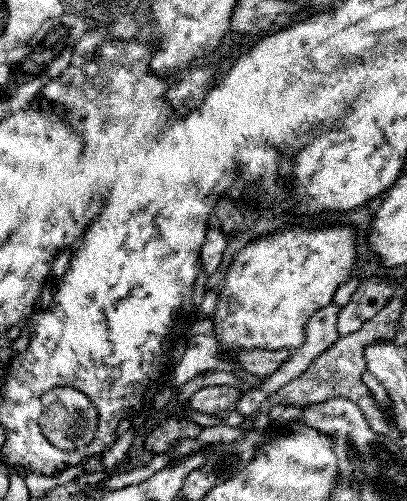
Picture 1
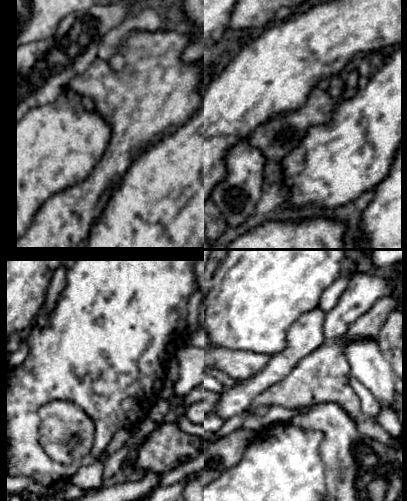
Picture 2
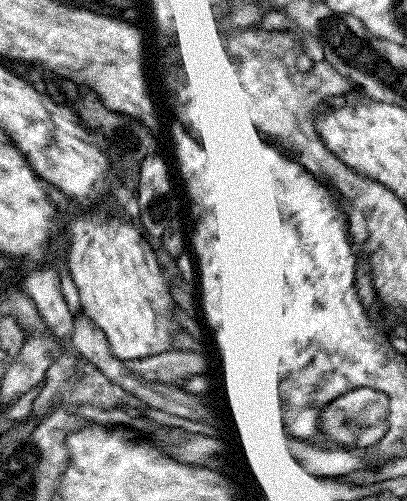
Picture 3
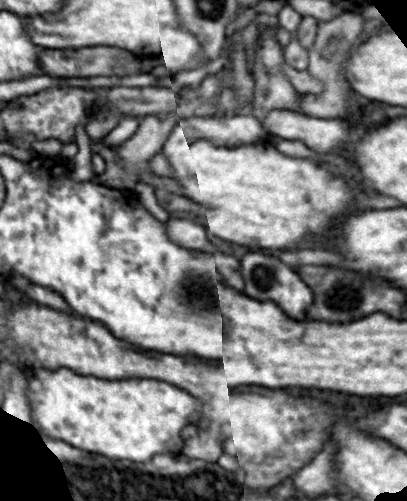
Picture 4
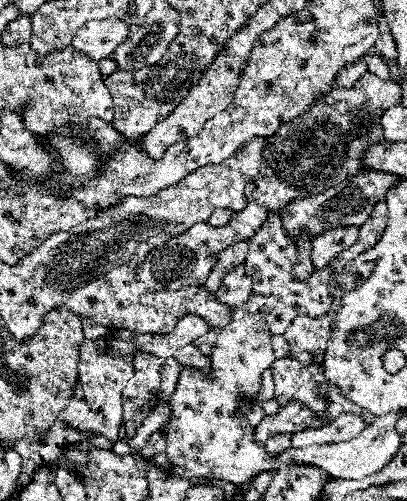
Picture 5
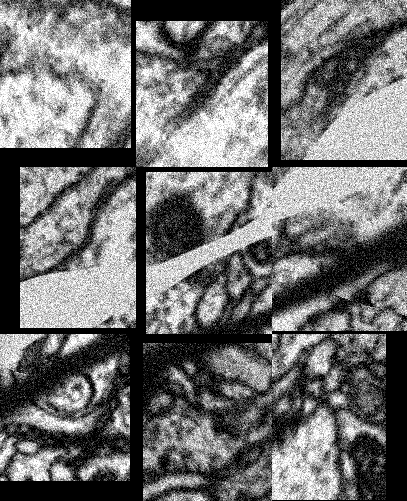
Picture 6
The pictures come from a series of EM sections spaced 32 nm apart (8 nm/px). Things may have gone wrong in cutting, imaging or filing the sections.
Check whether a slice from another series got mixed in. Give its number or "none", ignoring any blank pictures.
5

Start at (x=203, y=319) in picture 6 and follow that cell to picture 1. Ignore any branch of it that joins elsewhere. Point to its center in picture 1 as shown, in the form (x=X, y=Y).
(x=213, y=251)

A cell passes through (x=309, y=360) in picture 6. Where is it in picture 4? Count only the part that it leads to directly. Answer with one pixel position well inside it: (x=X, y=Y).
(x=227, y=103)

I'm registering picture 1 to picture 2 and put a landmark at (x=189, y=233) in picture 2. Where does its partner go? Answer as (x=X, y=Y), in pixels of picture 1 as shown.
(x=183, y=234)

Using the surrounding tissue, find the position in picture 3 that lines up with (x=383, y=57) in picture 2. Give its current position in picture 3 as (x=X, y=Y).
(x=9, y=65)

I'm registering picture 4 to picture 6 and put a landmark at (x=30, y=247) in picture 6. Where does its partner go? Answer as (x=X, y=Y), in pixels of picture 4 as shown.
(x=51, y=342)

